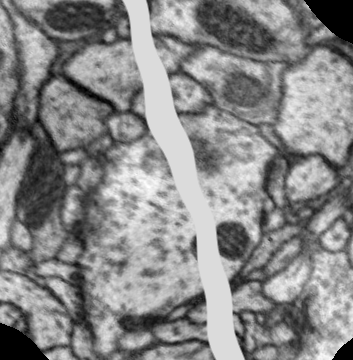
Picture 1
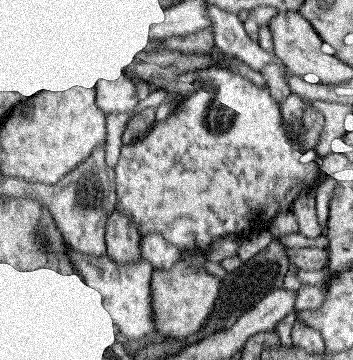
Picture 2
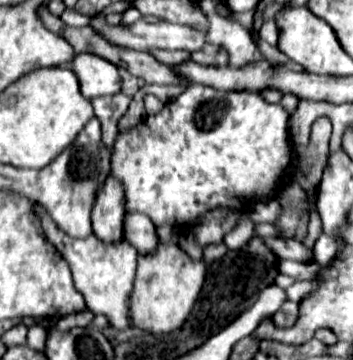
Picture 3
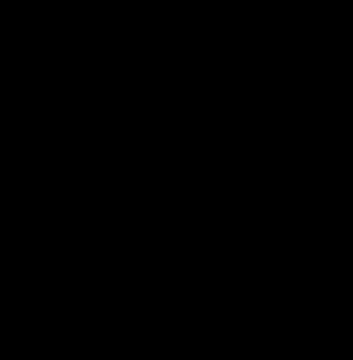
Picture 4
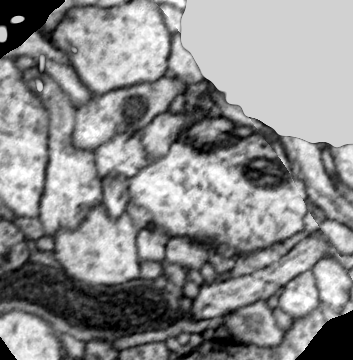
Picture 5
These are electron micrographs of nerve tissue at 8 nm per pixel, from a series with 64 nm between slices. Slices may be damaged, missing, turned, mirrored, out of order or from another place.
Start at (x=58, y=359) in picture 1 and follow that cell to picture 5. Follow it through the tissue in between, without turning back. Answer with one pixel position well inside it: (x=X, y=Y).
(x=333, y=284)

